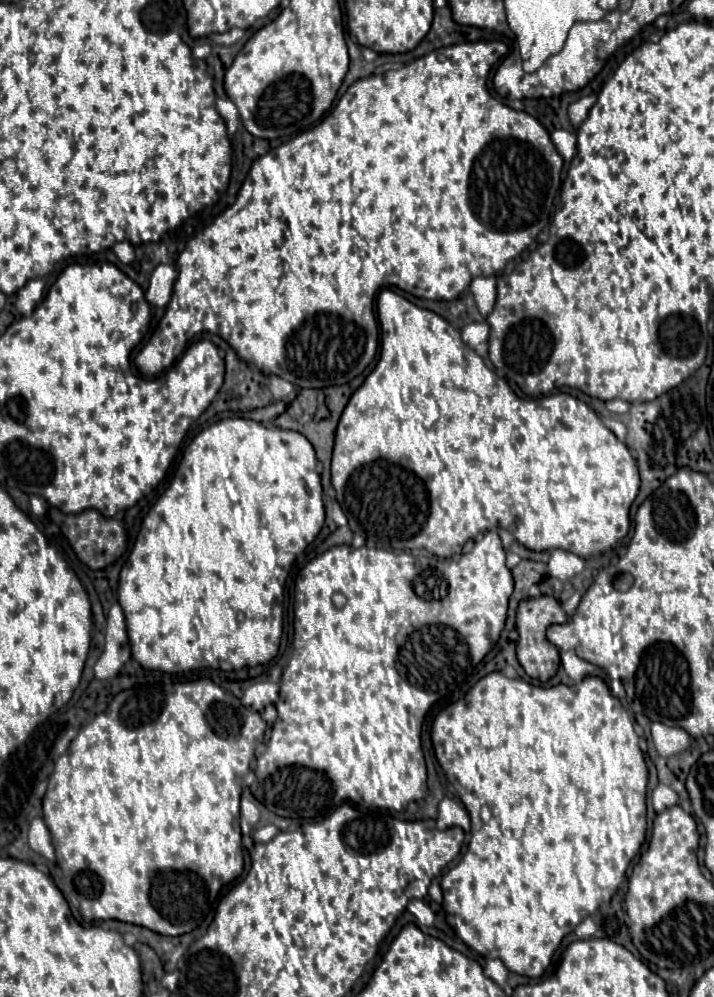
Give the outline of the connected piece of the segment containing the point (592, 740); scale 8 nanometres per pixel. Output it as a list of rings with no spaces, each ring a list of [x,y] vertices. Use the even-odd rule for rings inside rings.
[[[490,673],[490,675],[482,677],[482,679],[466,693],[466,697],[458,699],[456,703],[452,703],[452,705],[448,705],[446,709],[442,709],[442,711],[436,715],[434,723],[432,723],[432,745],[434,753],[436,753],[436,759],[438,759],[438,763],[442,765],[442,769],[444,769],[444,773],[446,773],[448,781],[454,785],[456,795],[462,799],[462,803],[466,805],[466,809],[468,809],[468,813],[470,813],[470,819],[472,819],[472,837],[470,837],[466,855],[460,859],[460,863],[458,863],[454,869],[446,871],[446,873],[442,875],[442,881],[440,881],[443,893],[442,906],[446,913],[446,920],[456,929],[458,937],[460,937],[468,947],[476,949],[480,955],[500,957],[500,961],[502,961],[510,971],[514,971],[514,973],[520,973],[520,975],[526,975],[526,977],[532,977],[532,979],[542,977],[544,971],[548,969],[550,961],[552,961],[554,951],[560,947],[562,939],[564,939],[568,933],[572,933],[572,931],[578,927],[578,923],[582,923],[586,917],[590,917],[592,913],[596,913],[600,905],[608,903],[608,901],[614,897],[614,893],[618,891],[620,883],[624,881],[624,875],[626,875],[626,869],[628,869],[630,861],[634,859],[634,855],[636,855],[636,853],[640,851],[640,847],[644,845],[644,839],[646,839],[646,783],[648,783],[648,769],[646,769],[644,755],[642,755],[642,751],[640,751],[640,747],[638,747],[638,735],[634,733],[634,725],[631,717],[628,717],[628,715],[630,715],[630,713],[620,705],[620,701],[618,701],[616,697],[612,697],[608,685],[606,685],[602,679],[598,679],[598,677],[586,677],[584,681],[580,681],[580,683],[576,683],[576,685],[570,685],[570,687],[568,687],[568,685],[556,685],[556,687],[544,689],[544,687],[534,687],[534,685],[526,683],[526,681],[521,678],[510,679],[506,677],[506,675],[502,675],[502,673]]]

